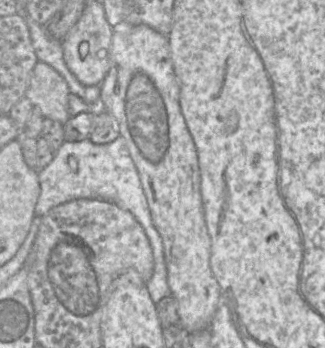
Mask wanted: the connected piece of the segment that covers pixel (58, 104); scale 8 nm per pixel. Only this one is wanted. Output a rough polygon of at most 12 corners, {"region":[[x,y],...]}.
{"region":[[38,61],[25,97],[44,118],[64,125],[68,85]]}

